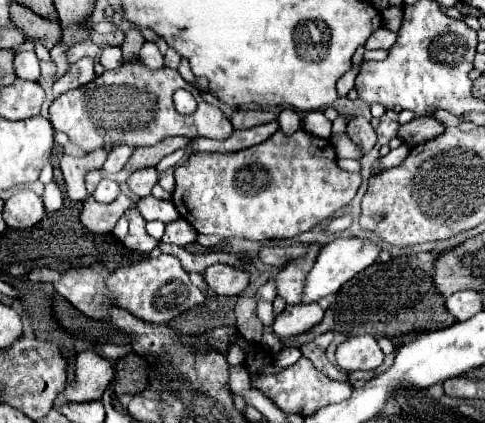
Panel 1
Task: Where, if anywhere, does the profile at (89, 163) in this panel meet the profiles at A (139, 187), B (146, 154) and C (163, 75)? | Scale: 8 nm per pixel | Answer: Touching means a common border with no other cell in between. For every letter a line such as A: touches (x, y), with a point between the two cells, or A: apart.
A: apart
B: apart
C: touches (95, 149)

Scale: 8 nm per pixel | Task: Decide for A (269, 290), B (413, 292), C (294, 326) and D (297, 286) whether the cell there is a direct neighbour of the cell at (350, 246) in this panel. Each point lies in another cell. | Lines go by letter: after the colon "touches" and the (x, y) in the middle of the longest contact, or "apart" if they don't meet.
A: apart
B: touches (356, 274)
C: touches (309, 302)
D: touches (308, 274)

